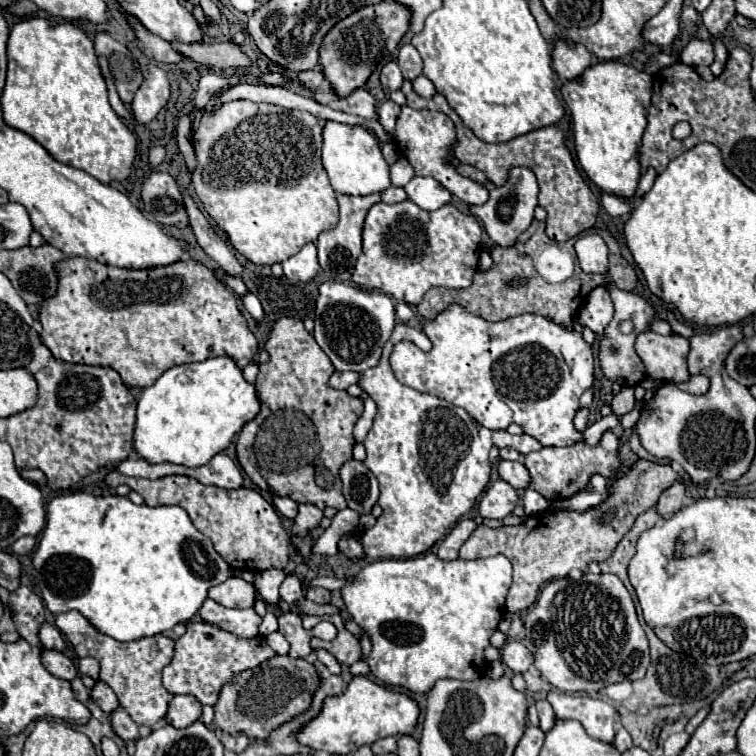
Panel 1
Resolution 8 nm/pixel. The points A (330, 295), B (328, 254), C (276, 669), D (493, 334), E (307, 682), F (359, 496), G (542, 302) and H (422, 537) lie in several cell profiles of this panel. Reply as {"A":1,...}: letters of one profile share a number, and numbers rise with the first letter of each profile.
{"A":1,"B":2,"C":3,"D":4,"E":3,"F":5,"G":6,"H":7}

